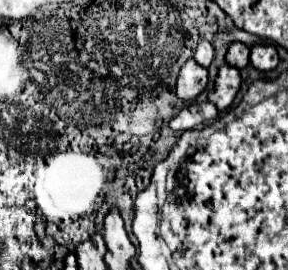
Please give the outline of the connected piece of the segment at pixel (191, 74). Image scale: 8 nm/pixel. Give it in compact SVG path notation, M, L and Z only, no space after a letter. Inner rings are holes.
M189 59L181 67L181 75L177 79L177 97L181 101L197 101L197 97L207 89L209 73L205 67L197 65L195 59Z

